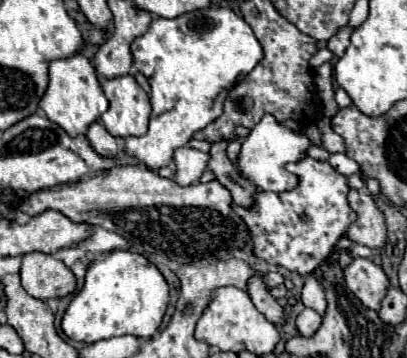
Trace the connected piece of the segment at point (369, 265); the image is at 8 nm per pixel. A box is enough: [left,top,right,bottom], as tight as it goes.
[347,258,389,310]

